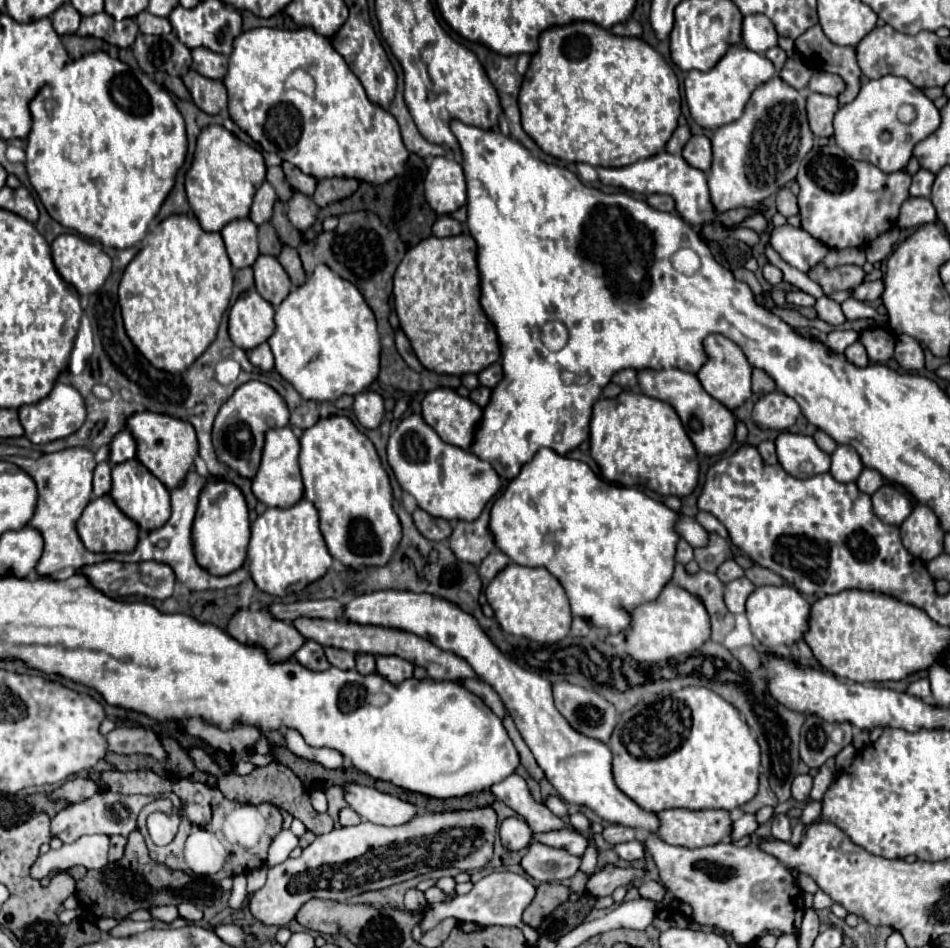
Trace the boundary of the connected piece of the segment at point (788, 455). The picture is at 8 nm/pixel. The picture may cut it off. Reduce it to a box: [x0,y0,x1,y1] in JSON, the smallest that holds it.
[776,431,830,477]

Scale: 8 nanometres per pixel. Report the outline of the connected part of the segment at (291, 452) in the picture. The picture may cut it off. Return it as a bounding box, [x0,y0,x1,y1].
[252,427,304,507]

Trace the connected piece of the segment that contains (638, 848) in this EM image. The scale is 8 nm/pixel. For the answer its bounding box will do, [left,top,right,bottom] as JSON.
[614,839,644,861]

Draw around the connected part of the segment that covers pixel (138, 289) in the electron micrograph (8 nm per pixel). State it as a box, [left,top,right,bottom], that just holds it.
[118,215,232,373]

